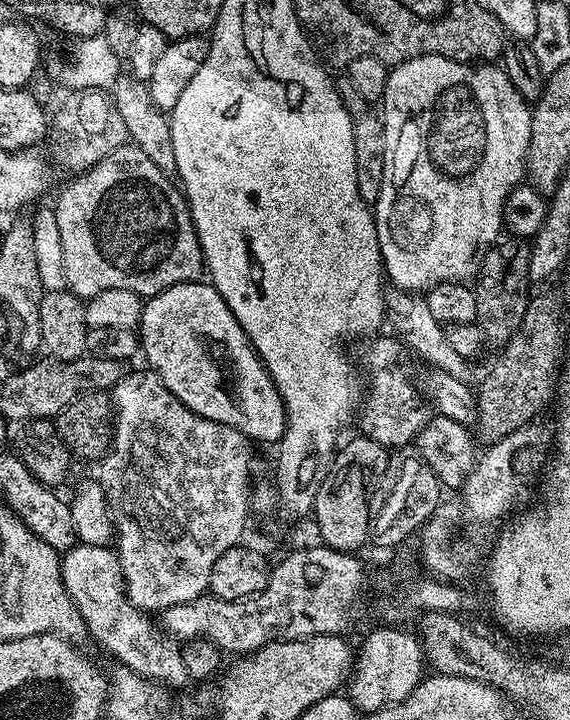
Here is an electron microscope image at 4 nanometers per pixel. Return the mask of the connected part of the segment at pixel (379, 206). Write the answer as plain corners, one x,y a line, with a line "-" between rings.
419,56
395,65
389,71
386,90
382,101
382,119
384,133
388,139
388,149
384,159
384,177
382,190
378,194
374,205
376,229
378,230
378,246
383,271
392,278
391,283
401,292
420,294
425,290
434,288
438,284
451,284
464,282
477,271
478,257
489,246
496,243
504,228
504,203
510,194
525,179
524,159
530,146
530,118
532,109
529,101
514,90
510,78
500,66
477,66
472,62
451,60
445,56

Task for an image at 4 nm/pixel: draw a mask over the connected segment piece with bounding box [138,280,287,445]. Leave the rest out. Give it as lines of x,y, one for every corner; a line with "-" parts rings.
210,282
178,283
149,297
140,315
138,339
149,369
188,409
238,430
249,441
279,443
287,424
281,395
248,335

